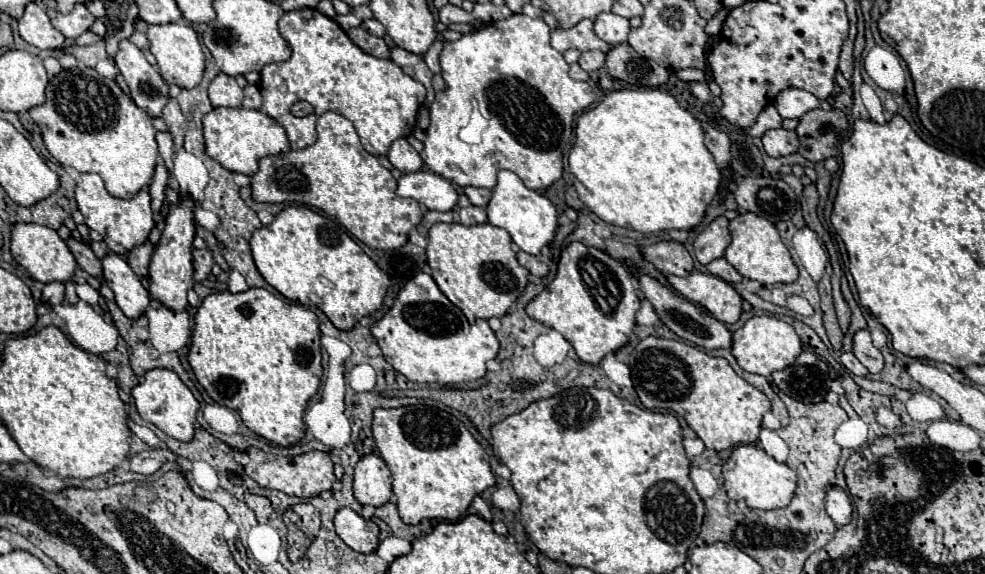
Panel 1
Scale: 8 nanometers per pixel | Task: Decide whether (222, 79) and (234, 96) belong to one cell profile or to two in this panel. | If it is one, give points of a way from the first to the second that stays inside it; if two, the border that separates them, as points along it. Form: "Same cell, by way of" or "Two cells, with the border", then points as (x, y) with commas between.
Same cell, by way of (225, 88)

